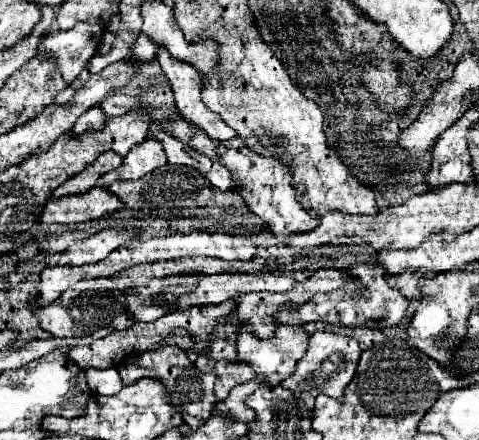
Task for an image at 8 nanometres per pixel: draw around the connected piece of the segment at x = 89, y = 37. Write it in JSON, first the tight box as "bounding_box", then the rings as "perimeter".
{"bounding_box":[39,22,103,84],"perimeter":[[[79,22],[67,32],[45,34],[39,42],[39,50],[57,58],[63,80],[71,84],[79,76],[79,70],[97,53],[103,34],[99,24]]]}

